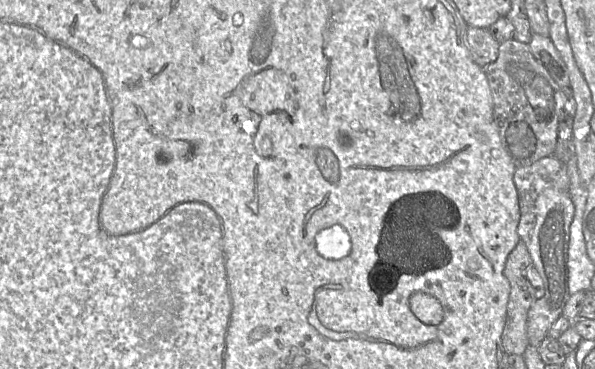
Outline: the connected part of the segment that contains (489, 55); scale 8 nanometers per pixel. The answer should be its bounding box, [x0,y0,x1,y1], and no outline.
[466,26,500,68]

